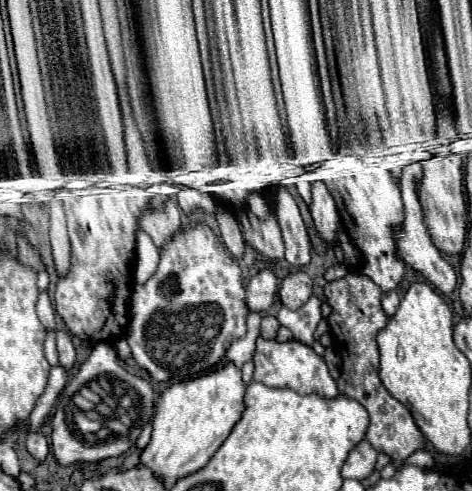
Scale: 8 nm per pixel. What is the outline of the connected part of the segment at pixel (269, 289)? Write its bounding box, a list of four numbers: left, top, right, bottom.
[247,269,277,311]

